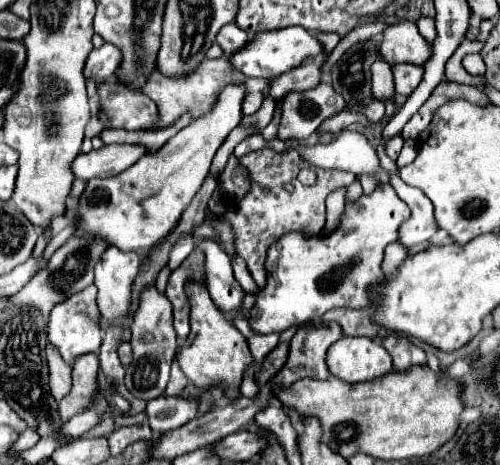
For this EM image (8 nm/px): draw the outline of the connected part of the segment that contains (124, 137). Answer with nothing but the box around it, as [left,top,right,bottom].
[101,113,191,153]

